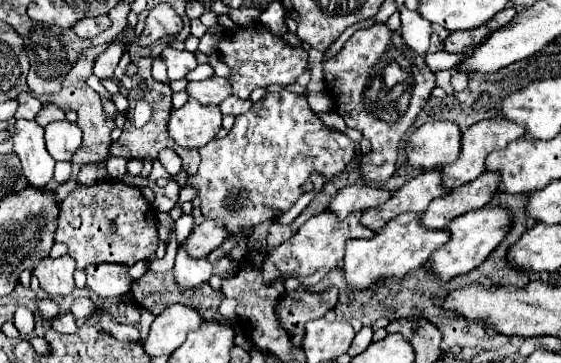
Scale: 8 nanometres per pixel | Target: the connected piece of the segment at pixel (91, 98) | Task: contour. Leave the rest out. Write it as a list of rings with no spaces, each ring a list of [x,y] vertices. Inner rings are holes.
[[[112,43],[96,45],[96,47],[88,49],[88,51],[84,51],[84,53],[78,57],[78,63],[76,63],[76,65],[70,69],[70,73],[64,77],[62,90],[59,93],[51,96],[39,96],[39,100],[42,104],[52,103],[58,105],[58,107],[64,109],[64,111],[76,111],[76,113],[78,113],[78,125],[80,125],[80,129],[82,129],[82,133],[84,133],[82,145],[80,145],[80,149],[76,151],[76,155],[72,157],[72,165],[78,165],[78,167],[82,167],[82,165],[92,165],[92,163],[98,165],[98,163],[102,163],[102,161],[106,159],[108,147],[110,147],[110,133],[112,133],[112,129],[116,127],[114,121],[104,115],[99,94],[86,85],[86,79],[92,75],[94,59],[96,59],[102,51],[106,51],[108,45],[112,45]]]

